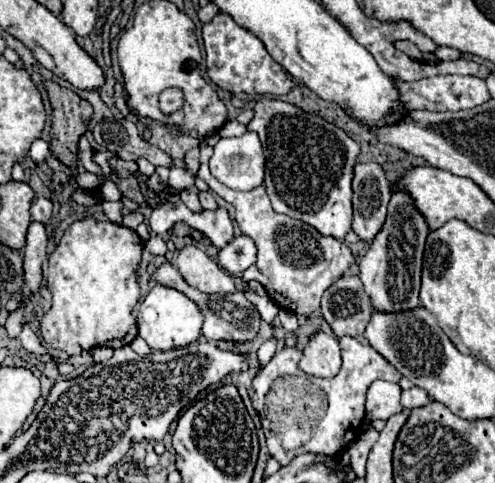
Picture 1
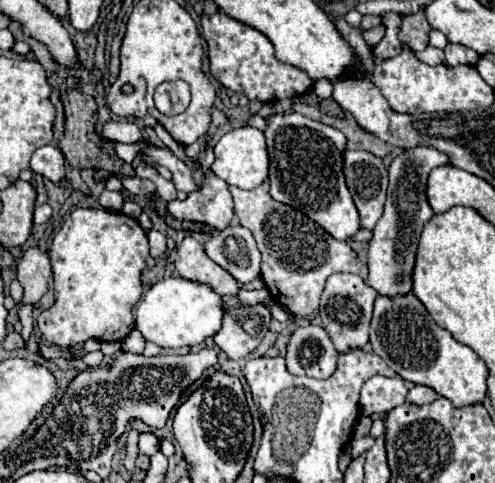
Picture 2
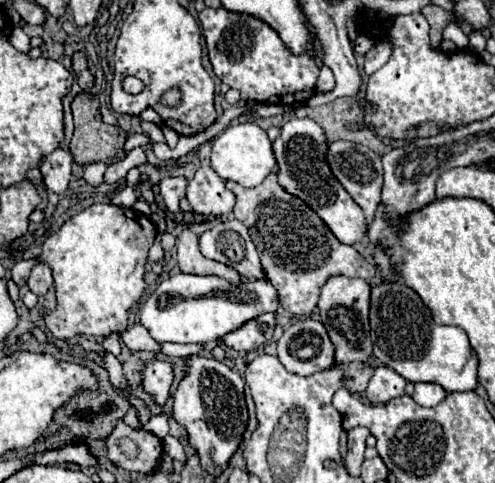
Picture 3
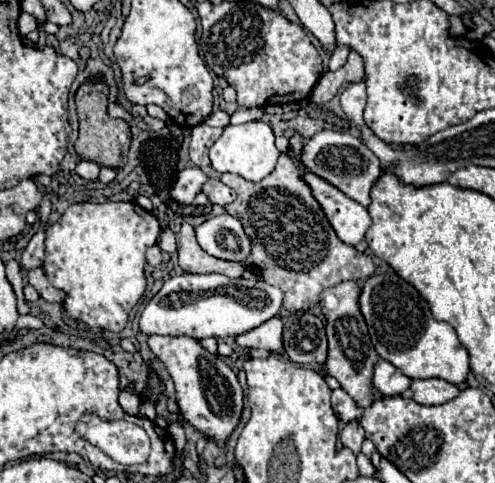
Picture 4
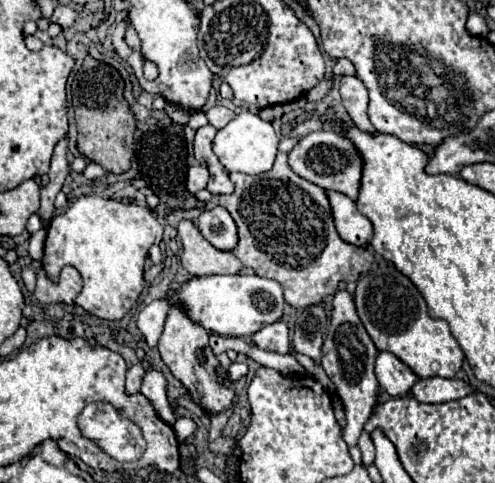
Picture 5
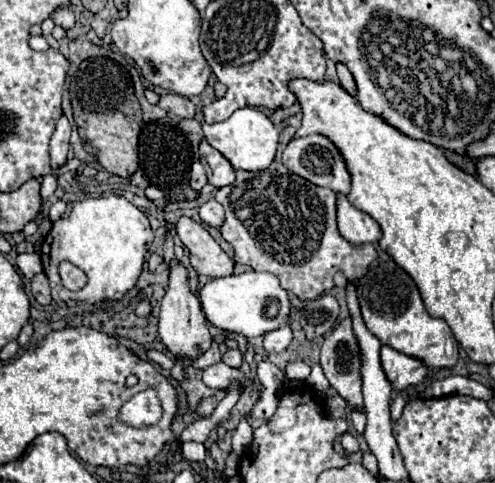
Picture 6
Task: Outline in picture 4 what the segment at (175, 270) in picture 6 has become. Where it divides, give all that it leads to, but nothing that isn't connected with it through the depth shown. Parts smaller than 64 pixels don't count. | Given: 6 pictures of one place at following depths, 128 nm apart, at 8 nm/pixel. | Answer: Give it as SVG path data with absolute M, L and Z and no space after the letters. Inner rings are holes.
M150 336L148 346L168 368L176 384L176 400L184 420L198 428L206 438L222 444L236 428L242 414L242 388L232 368L190 336Z

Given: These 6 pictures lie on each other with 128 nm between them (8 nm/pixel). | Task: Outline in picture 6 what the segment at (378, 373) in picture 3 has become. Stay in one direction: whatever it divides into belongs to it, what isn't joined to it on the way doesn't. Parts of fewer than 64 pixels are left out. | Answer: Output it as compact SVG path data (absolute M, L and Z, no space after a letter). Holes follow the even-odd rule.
M382 346L382 368L396 390L416 386L430 374L428 366L422 360L406 356L390 346Z

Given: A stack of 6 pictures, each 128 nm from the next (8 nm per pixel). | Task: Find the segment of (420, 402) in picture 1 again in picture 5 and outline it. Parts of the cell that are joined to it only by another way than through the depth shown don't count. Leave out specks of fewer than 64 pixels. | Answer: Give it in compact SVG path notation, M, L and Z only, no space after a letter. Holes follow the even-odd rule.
M424 378L418 380L412 388L412 396L418 402L428 402L428 404L440 404L440 402L450 402L464 398L468 394L476 392L468 382L458 380L458 378Z

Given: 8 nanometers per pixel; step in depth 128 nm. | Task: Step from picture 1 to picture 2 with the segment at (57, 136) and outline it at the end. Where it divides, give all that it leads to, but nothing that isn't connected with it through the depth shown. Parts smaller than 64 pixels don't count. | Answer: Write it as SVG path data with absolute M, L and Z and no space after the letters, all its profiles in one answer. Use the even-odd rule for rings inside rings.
M66 90L62 96L62 102L64 102L64 112L66 112L66 132L64 132L64 138L60 142L60 150L64 152L68 164L72 168L106 168L112 174L132 176L132 172L128 170L128 164L124 164L124 160L118 158L118 154L114 150L114 142L104 140L104 136L100 136L94 128L94 124L96 124L94 98L88 94L82 94L78 90ZM82 102L86 106L84 110L82 110Z

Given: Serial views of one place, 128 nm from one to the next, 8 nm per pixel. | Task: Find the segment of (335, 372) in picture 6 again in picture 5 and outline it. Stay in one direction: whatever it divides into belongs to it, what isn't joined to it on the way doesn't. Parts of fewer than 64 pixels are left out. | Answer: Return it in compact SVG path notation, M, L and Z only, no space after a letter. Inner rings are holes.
M340 288L332 302L330 328L322 346L322 368L326 376L332 380L332 384L336 386L336 392L344 402L346 420L348 420L344 428L344 440L350 446L358 444L358 436L374 410L374 404L380 392L378 380L374 376L374 360L376 360L376 346L356 314L352 296L344 288Z

